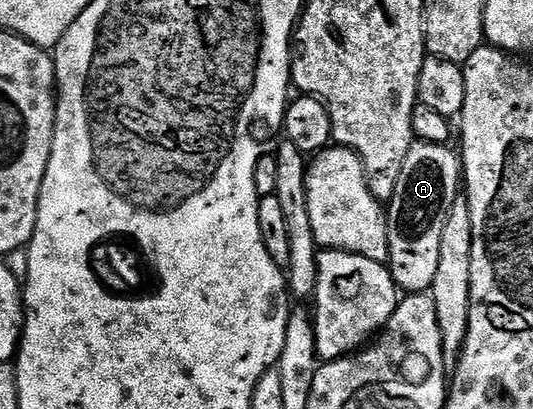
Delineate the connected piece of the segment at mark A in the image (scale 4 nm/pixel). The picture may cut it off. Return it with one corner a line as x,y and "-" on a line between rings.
413,142
410,153
406,153
406,165
402,165
402,177
398,177
394,197
386,207
390,233
387,266
397,288
404,293
427,292
434,281
434,273
438,273
438,248
442,245
442,229
446,229
446,217
454,201
462,195
462,159
450,148
442,143

